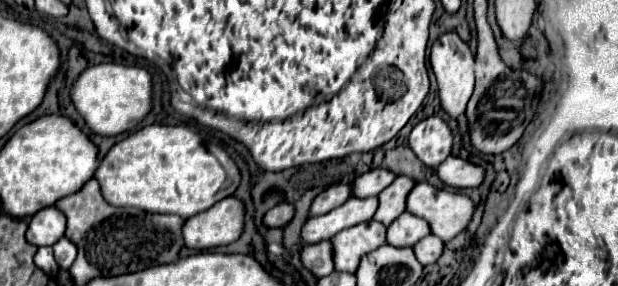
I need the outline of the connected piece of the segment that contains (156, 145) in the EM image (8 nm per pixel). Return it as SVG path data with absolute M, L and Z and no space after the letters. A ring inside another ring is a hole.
M152 124L116 142L94 172L108 204L134 206L146 212L170 212L190 218L230 196L240 182L232 158L216 144L204 144L186 126Z

